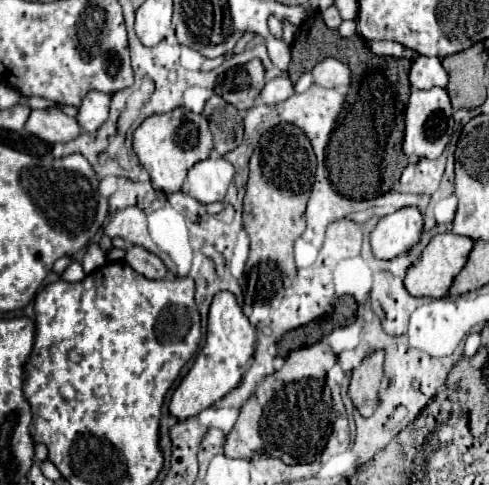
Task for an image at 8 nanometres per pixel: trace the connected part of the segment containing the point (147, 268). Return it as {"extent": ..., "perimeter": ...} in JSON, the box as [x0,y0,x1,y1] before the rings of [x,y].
{"extent":[125,246,167,280],"perimeter":[[[133,246],[131,250],[127,250],[125,254],[125,262],[139,274],[143,274],[145,278],[155,278],[161,280],[167,276],[167,268],[163,266],[163,262],[151,254],[149,250],[141,248],[141,246]]]}

